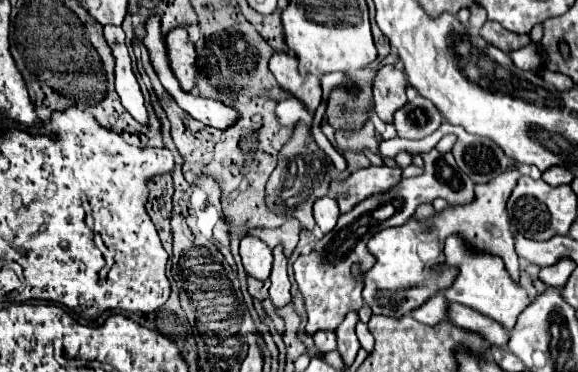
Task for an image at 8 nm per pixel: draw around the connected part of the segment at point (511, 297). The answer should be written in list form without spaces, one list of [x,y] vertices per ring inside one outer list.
[[[449,236],[445,240],[445,258],[449,266],[457,266],[459,268],[459,276],[455,280],[455,284],[447,290],[443,290],[443,294],[449,298],[449,302],[459,302],[463,306],[475,308],[481,314],[487,314],[489,318],[499,320],[507,330],[511,330],[519,318],[519,314],[525,310],[525,306],[531,304],[529,294],[525,288],[521,288],[515,280],[511,280],[511,276],[507,274],[503,260],[495,258],[495,256],[487,256],[487,254],[475,254],[469,248],[465,248],[465,244],[461,242],[461,238]]]

